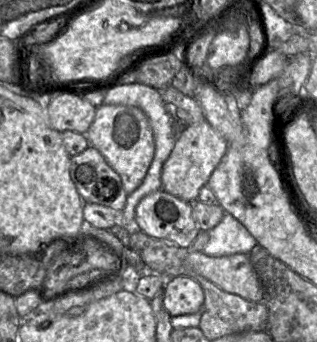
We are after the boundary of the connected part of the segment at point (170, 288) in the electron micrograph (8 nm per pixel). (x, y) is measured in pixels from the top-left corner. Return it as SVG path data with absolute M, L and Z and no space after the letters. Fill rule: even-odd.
M191 277L164 278L163 304L171 317L197 313L204 304L204 293Z

